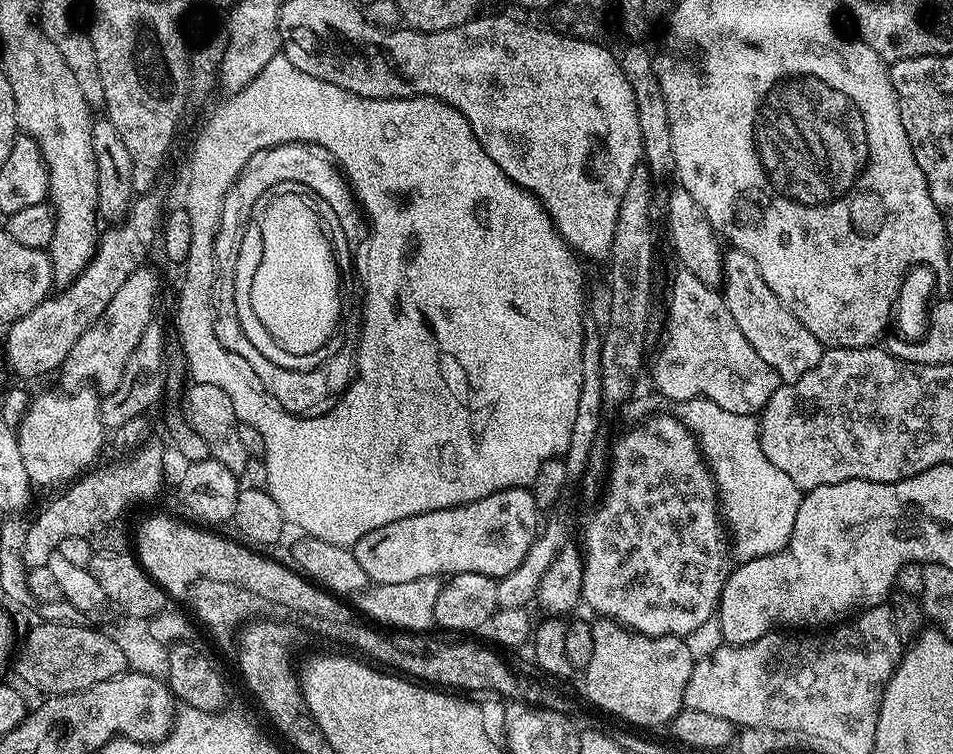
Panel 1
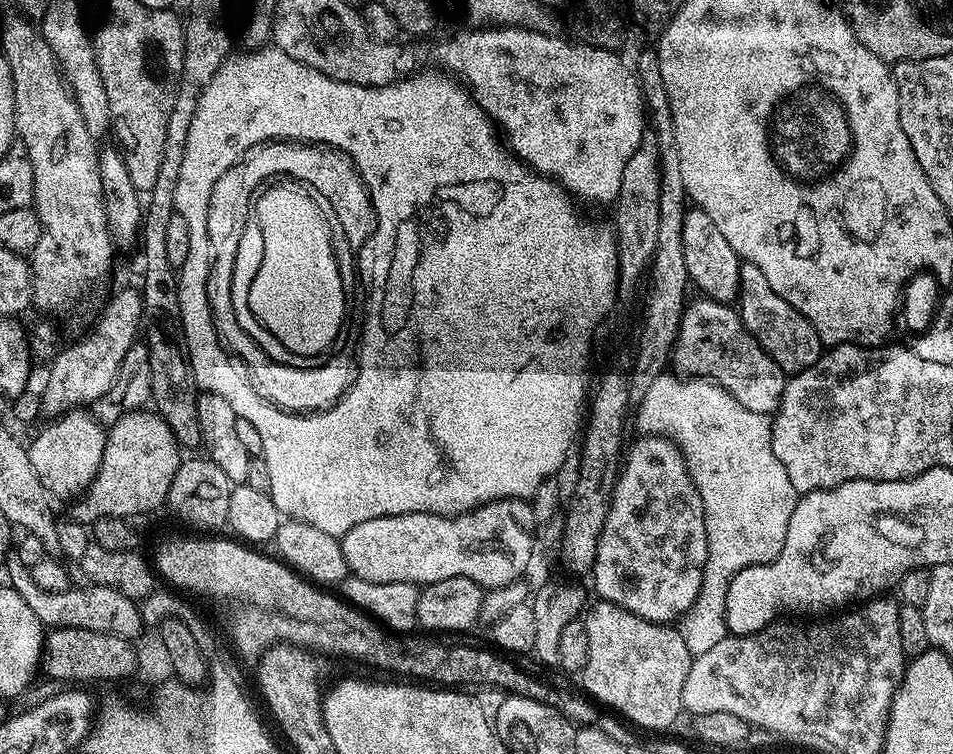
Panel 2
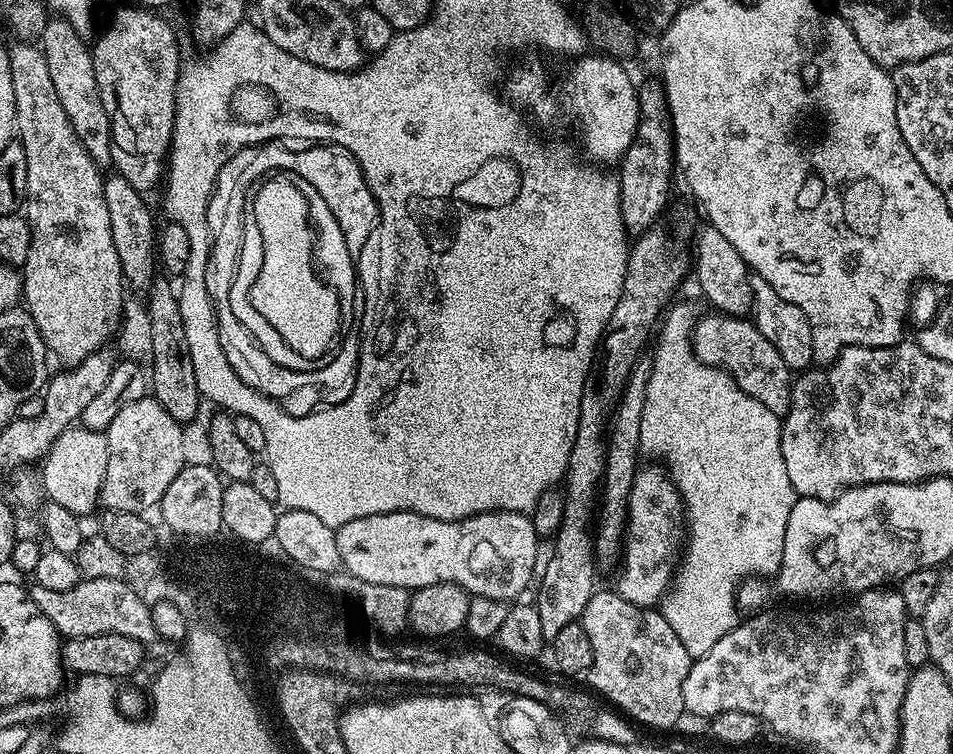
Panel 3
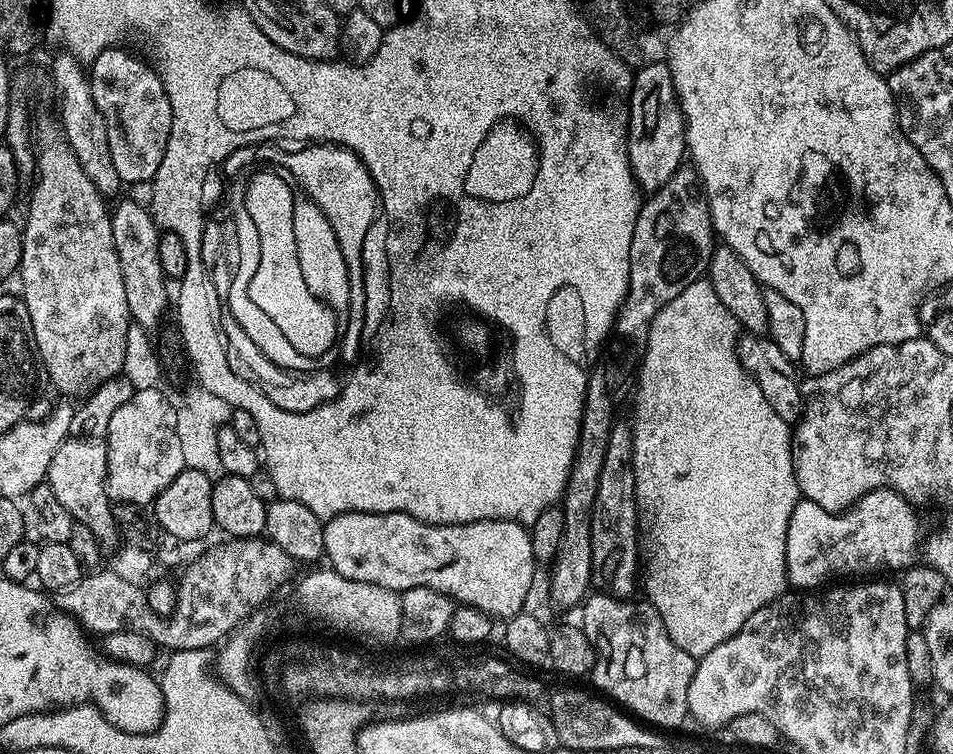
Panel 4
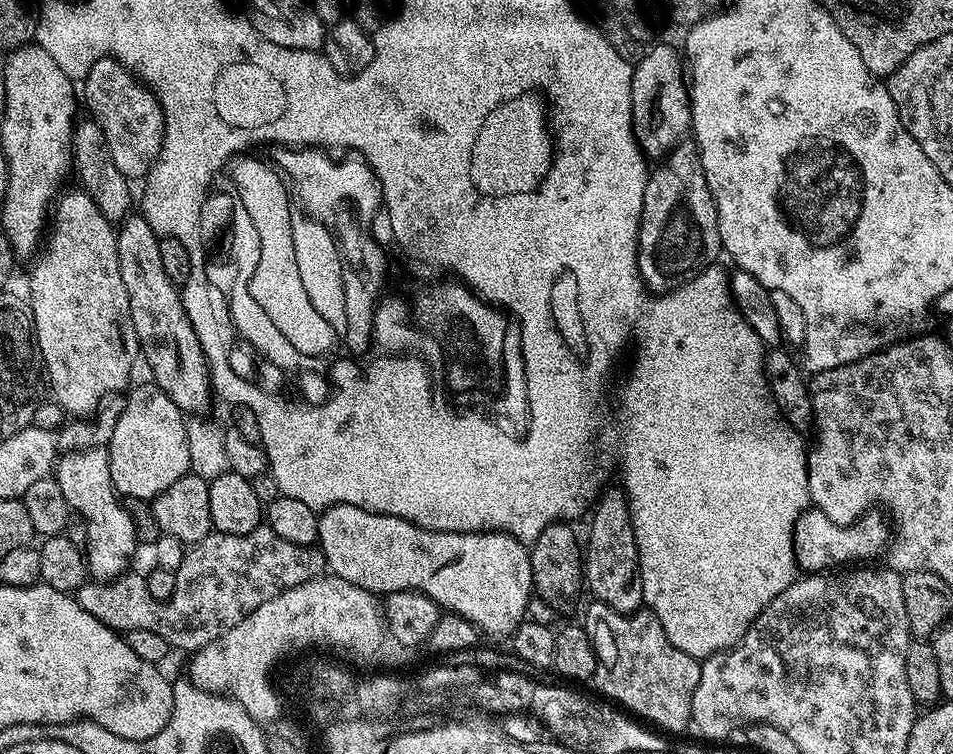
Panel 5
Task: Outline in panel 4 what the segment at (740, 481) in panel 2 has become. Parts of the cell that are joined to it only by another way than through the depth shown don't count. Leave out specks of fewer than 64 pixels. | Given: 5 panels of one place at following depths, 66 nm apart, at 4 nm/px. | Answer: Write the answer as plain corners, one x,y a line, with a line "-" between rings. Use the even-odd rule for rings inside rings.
707,278
698,279
686,286
686,290
682,290
682,294
674,298
674,302
666,305
652,319
644,363
638,369
638,387
634,392
636,413
630,417
636,507
642,521
642,536
646,541
646,568
648,564
648,573
645,576
643,573
642,576
642,592
648,603
658,610
666,626
666,634
670,634
670,638
674,638
674,642
682,646
686,654
697,658
714,650
714,646
726,642
726,638
738,634
738,630
742,630
742,622
746,622
746,618
750,618
754,610
784,595
789,587
786,570
786,530
790,526
790,514
802,498
796,481
796,461
792,459
793,429
789,421
783,420
774,410
774,406
766,402
766,394
762,394
758,382
754,382
754,378
742,366
736,353
736,345
741,335
739,322
734,318
734,314
730,314
730,310
726,310
726,306
722,306
722,302
718,302
718,294
714,294
714,286

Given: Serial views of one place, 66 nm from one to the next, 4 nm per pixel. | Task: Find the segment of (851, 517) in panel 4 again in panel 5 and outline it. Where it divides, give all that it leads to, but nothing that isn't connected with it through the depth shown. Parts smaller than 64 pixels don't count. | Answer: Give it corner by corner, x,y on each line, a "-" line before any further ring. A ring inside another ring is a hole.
815,506
809,507
800,515
792,535
792,549
796,555
797,565
808,574
824,574
831,564
848,566
853,562
872,562
875,556
883,557
890,544
890,524
885,513
869,510
853,524
835,524
826,518
-
881,512
881,513
880,513
-
888,524
889,532
888,532
-
851,560
856,560
852,561
-
849,563
849,564
848,564

